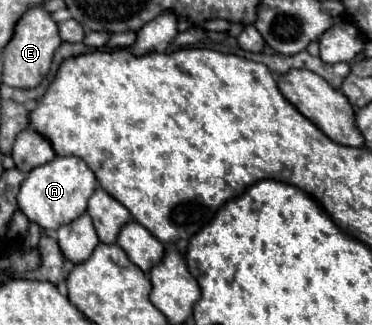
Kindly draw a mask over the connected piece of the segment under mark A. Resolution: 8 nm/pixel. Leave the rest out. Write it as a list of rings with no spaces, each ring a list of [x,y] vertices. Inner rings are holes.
[[[54,157],[50,163],[32,169],[20,185],[18,207],[28,217],[28,221],[40,225],[44,231],[56,231],[68,225],[86,211],[88,199],[96,189],[96,177],[90,167],[78,157]]]

